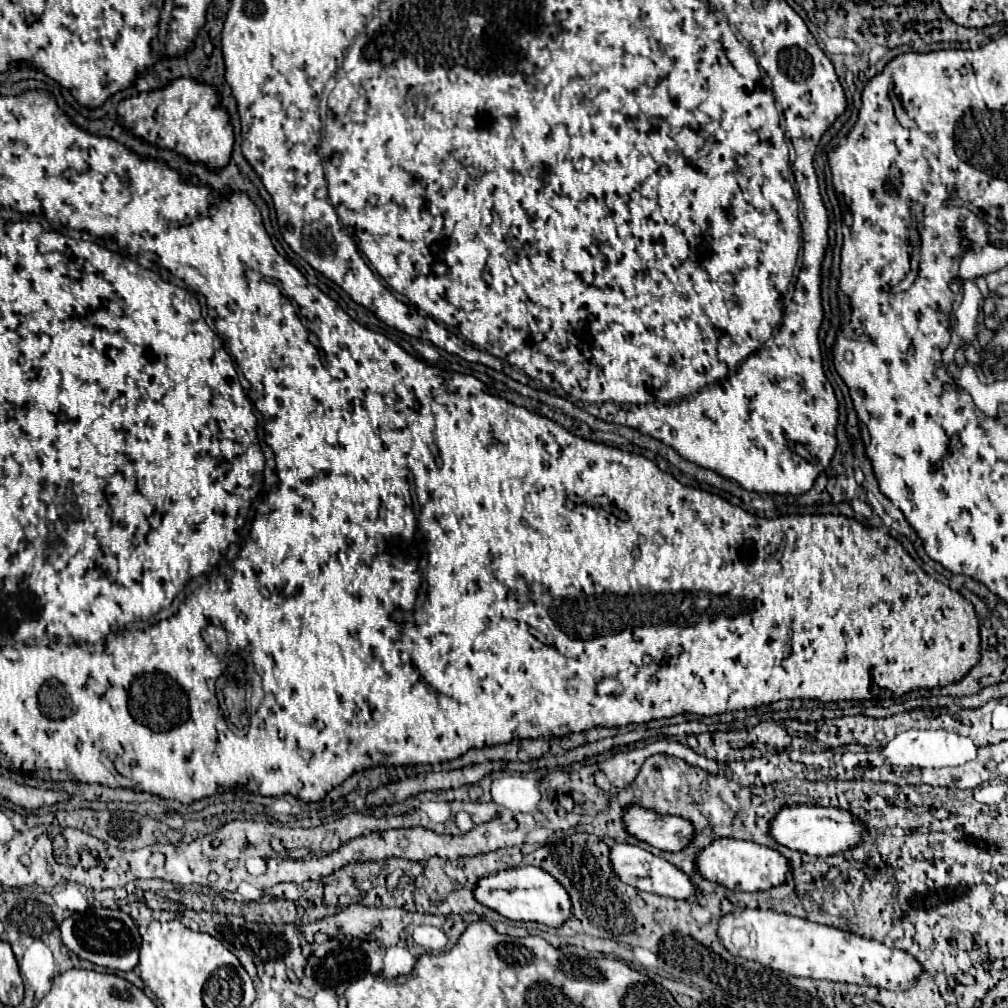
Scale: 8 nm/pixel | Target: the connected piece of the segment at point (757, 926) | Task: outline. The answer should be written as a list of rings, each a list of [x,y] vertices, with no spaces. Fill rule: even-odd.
[[[743,909],[739,915],[729,913],[721,917],[719,939],[735,955],[795,977],[873,985],[893,991],[897,987],[909,987],[923,973],[921,963],[903,949],[887,947],[869,937],[769,909]]]

